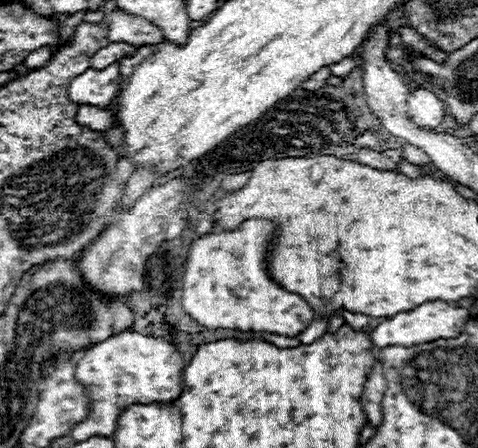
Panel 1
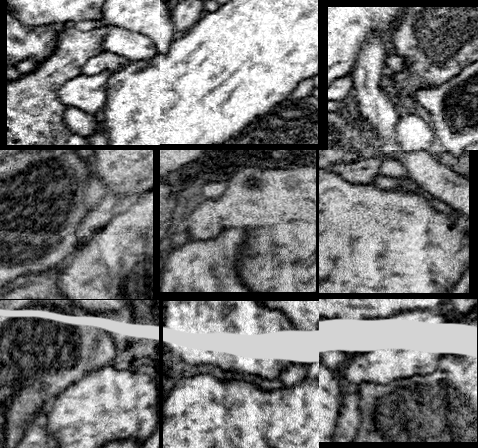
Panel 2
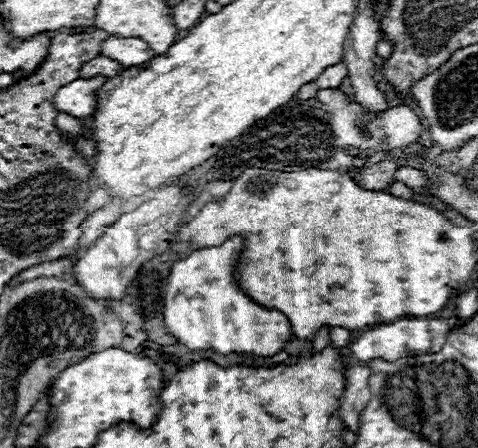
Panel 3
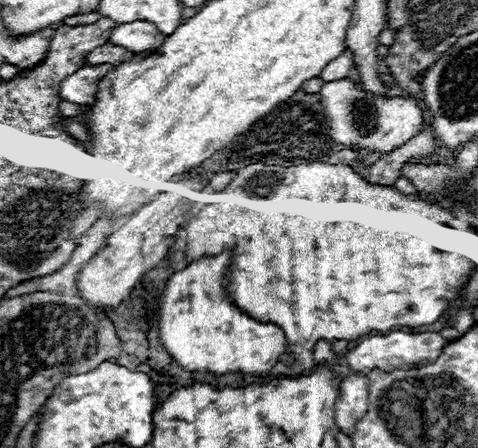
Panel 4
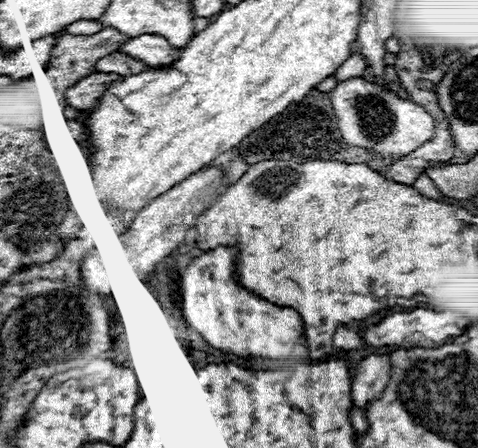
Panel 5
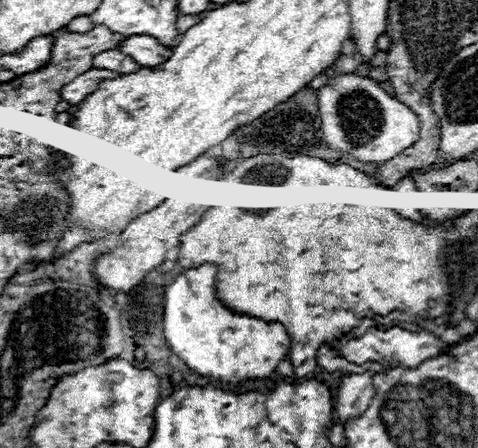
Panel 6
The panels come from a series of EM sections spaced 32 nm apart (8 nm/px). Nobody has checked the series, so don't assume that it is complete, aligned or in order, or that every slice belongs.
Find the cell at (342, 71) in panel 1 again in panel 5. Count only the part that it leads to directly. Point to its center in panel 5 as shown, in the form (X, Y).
(356, 66)

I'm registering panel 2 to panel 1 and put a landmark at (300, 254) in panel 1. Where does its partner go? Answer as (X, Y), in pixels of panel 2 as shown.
(276, 262)

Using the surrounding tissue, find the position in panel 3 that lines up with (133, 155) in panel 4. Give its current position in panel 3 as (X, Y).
(132, 159)

